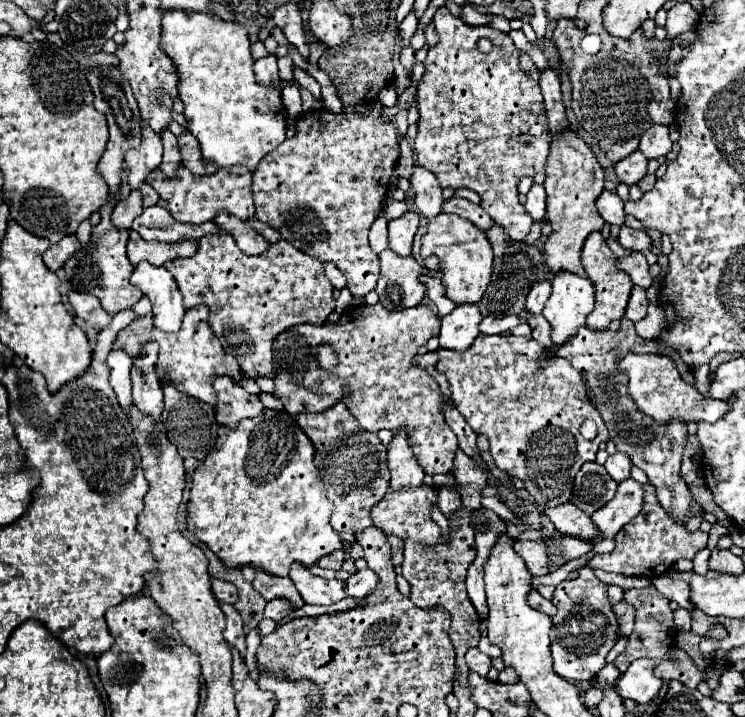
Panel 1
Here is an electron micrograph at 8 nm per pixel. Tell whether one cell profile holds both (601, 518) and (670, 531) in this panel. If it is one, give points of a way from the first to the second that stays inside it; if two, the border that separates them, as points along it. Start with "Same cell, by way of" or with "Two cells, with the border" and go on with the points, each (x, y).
Two cells, with the border (614, 538), (617, 536), (617, 533), (625, 525), (627, 525), (627, 523), (630, 523), (641, 512), (641, 509), (643, 509), (644, 486)

